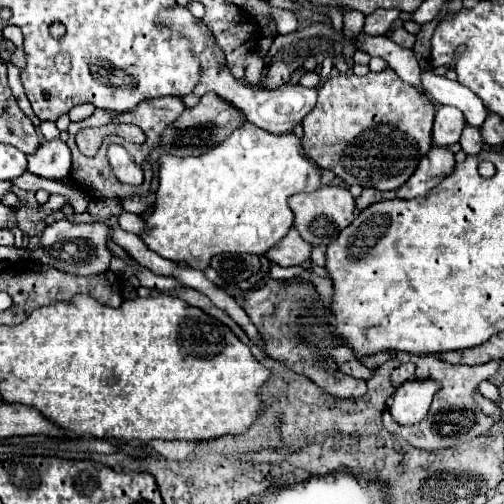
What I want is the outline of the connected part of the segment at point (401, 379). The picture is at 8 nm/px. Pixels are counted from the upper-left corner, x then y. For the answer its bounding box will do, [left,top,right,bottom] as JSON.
[392,362,416,386]

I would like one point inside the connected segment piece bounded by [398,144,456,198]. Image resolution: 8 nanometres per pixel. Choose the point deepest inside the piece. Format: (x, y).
(439, 162)

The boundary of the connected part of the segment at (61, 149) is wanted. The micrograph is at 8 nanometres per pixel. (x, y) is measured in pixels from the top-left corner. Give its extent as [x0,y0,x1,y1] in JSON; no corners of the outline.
[28,138,70,180]

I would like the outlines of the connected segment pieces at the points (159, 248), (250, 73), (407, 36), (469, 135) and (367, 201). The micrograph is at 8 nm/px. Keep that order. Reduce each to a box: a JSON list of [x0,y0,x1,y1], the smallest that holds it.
[[142,122,322,270],[244,52,264,82],[390,28,416,48],[460,126,484,154],[356,188,396,210]]

